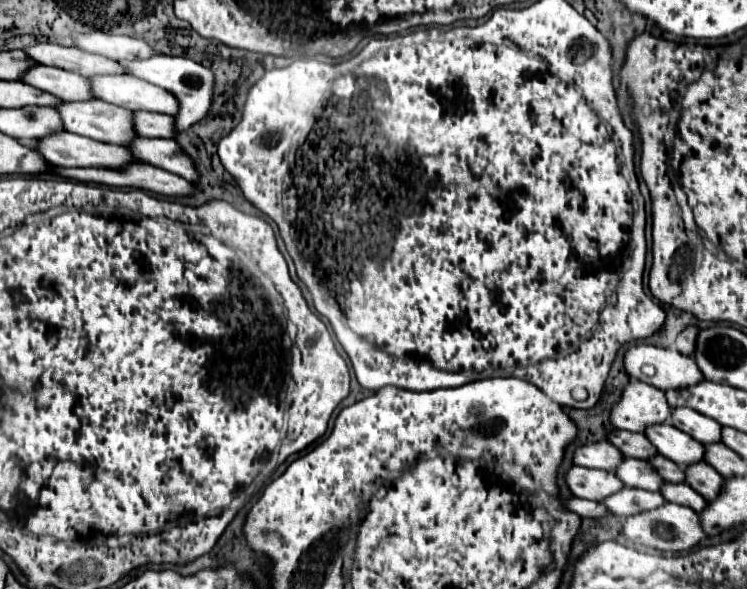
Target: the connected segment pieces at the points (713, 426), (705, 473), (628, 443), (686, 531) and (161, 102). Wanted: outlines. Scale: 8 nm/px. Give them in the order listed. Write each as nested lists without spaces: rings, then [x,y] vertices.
[[[674,408],[670,414],[670,422],[690,434],[694,440],[702,442],[702,444],[714,444],[722,438],[722,426],[716,420],[710,420],[708,416],[696,412],[696,410],[688,410],[688,408]]]
[[[698,462],[694,466],[686,466],[684,470],[686,470],[686,484],[692,486],[698,494],[702,494],[708,502],[720,496],[724,476],[718,474],[710,464]]]
[[[614,430],[610,432],[608,440],[628,458],[638,458],[638,460],[650,460],[658,452],[654,444],[650,444],[644,434],[634,434],[634,432],[624,432],[624,430]]]
[[[668,502],[668,504],[664,504],[656,510],[650,510],[650,512],[630,516],[624,522],[624,534],[634,544],[644,544],[646,548],[654,548],[654,550],[660,550],[660,552],[688,552],[700,540],[706,538],[702,526],[700,526],[698,514],[690,508],[686,508],[686,506],[672,504],[672,502]]]
[[[94,76],[90,82],[96,98],[128,108],[132,112],[148,110],[176,116],[180,108],[172,92],[136,76]]]

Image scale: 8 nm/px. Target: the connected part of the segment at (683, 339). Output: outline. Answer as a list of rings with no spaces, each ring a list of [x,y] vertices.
[[[690,326],[690,328],[686,328],[686,330],[676,338],[676,348],[678,348],[682,354],[686,354],[686,356],[694,356],[696,338],[698,338],[698,328]]]

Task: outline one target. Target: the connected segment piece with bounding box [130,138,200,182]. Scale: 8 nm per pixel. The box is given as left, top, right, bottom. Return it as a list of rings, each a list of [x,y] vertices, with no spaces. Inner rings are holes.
[[[136,138],[130,146],[134,156],[142,160],[144,164],[152,164],[158,168],[164,168],[168,172],[174,172],[190,182],[198,182],[198,170],[194,168],[194,162],[188,154],[182,152],[180,144],[176,140],[164,140],[164,138]]]

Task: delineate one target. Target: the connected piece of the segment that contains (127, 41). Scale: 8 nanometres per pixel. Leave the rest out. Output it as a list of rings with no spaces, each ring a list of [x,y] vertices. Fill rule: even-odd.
[[[106,32],[74,34],[74,40],[80,50],[100,54],[112,60],[142,60],[142,58],[152,58],[154,54],[158,54],[144,40],[130,38],[130,36],[114,36]]]

